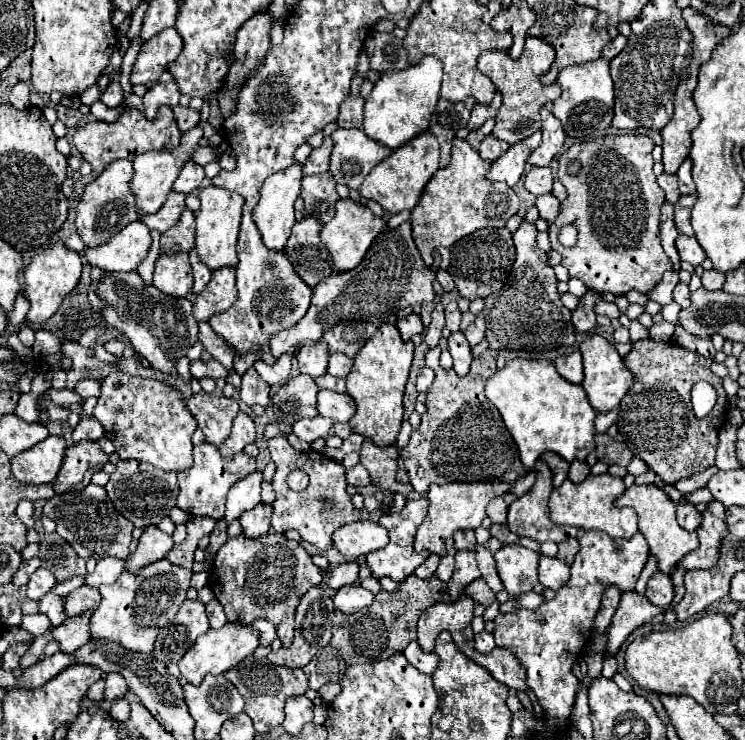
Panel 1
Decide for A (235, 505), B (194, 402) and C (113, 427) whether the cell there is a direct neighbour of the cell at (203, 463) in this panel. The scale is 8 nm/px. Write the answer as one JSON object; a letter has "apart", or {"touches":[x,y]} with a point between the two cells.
{"A":{"touches":[230,489]},"B":{"touches":[211,442]},"C":{"touches":[192,460]}}

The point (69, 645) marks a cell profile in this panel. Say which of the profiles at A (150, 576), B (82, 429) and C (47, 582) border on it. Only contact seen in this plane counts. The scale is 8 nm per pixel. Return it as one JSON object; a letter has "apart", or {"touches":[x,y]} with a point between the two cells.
{"A":{"touches":[89,624]},"B":"apart","C":"apart"}

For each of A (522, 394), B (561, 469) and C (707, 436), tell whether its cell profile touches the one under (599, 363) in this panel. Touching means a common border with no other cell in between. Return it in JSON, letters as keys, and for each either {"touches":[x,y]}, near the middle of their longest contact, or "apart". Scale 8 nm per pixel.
{"A":{"touches":[587,399]},"B":"apart","C":{"touches":[631,385]}}

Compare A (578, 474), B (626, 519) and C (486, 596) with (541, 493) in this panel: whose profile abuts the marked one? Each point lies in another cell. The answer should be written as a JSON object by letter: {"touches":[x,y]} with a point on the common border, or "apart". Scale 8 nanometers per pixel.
{"A":"apart","B":{"touches":[551,517]},"C":"apart"}

